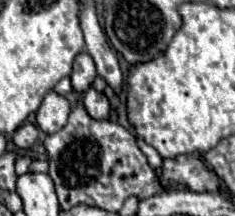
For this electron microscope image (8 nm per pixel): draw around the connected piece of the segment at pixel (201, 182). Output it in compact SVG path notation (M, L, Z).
M177 155L173 159L165 159L161 167L163 185L171 181L185 183L189 191L219 191L219 179L213 171L209 171L199 155Z

